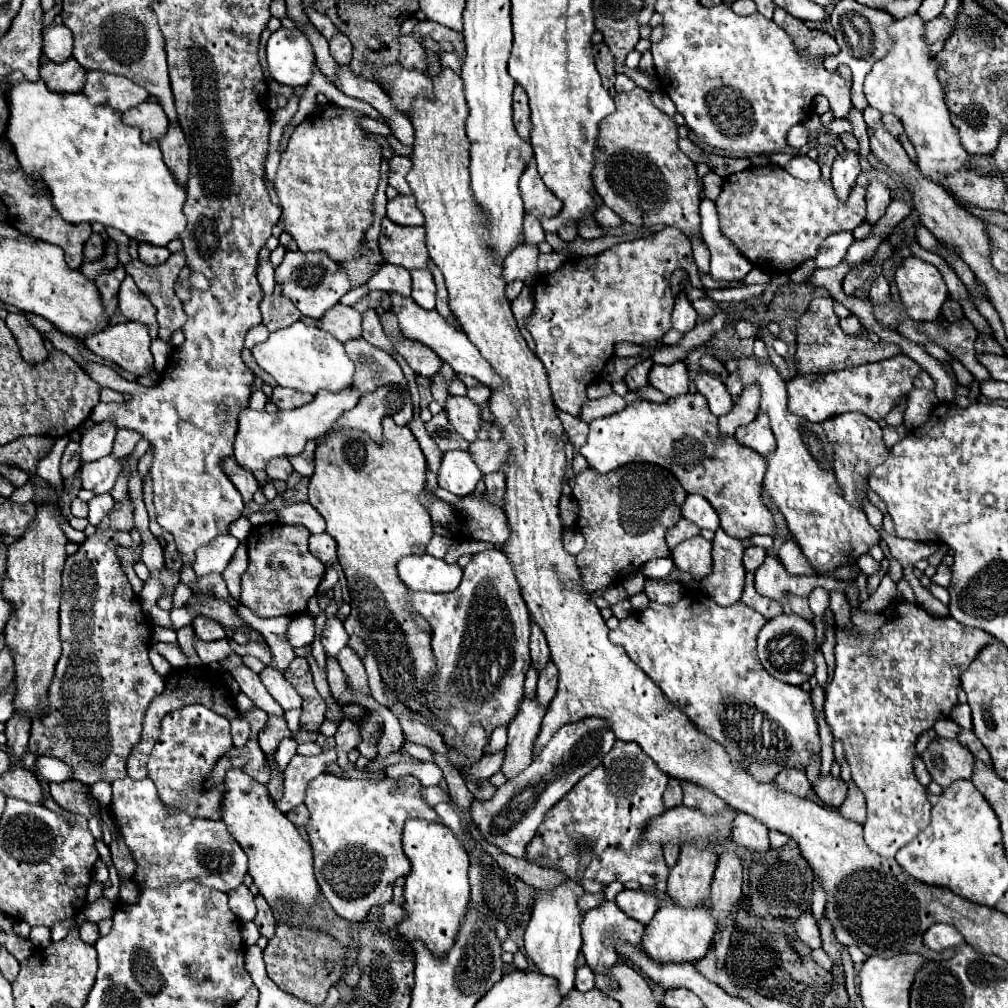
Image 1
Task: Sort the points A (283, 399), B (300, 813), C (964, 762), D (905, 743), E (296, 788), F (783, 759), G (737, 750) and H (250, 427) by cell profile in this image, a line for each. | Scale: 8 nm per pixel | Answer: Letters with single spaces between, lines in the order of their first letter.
A
B
C
D
E
F G
H

